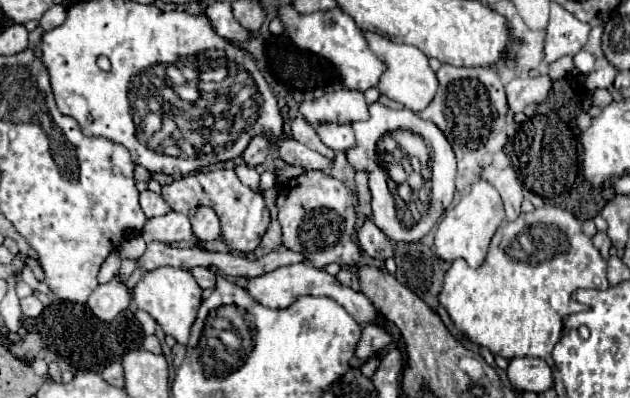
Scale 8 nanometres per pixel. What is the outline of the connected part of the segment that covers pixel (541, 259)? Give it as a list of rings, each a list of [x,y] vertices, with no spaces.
[[[545,204],[529,214],[519,214],[517,220],[501,224],[491,240],[487,260],[481,268],[469,268],[461,258],[455,260],[445,274],[439,302],[447,308],[455,326],[471,342],[489,348],[495,356],[509,360],[517,356],[537,356],[553,368],[551,350],[563,336],[563,320],[579,310],[589,310],[571,300],[571,294],[581,288],[609,288],[607,260],[599,254],[599,250],[595,250],[591,238],[583,232],[583,224],[569,210]]]

